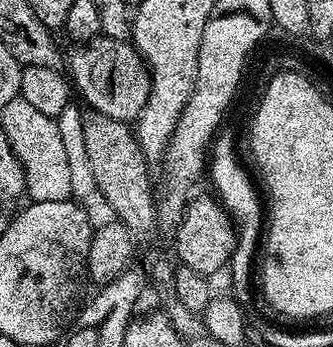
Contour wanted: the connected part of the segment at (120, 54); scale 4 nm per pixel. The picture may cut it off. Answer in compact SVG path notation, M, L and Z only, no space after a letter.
M100 35L82 46L75 46L65 56L65 68L74 91L83 95L86 106L92 112L100 112L114 120L134 122L149 98L151 73L134 43L127 40L111 40Z

